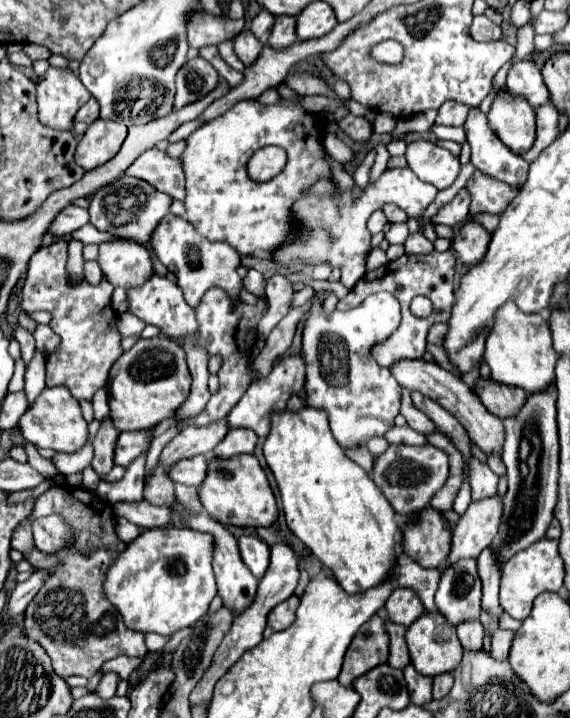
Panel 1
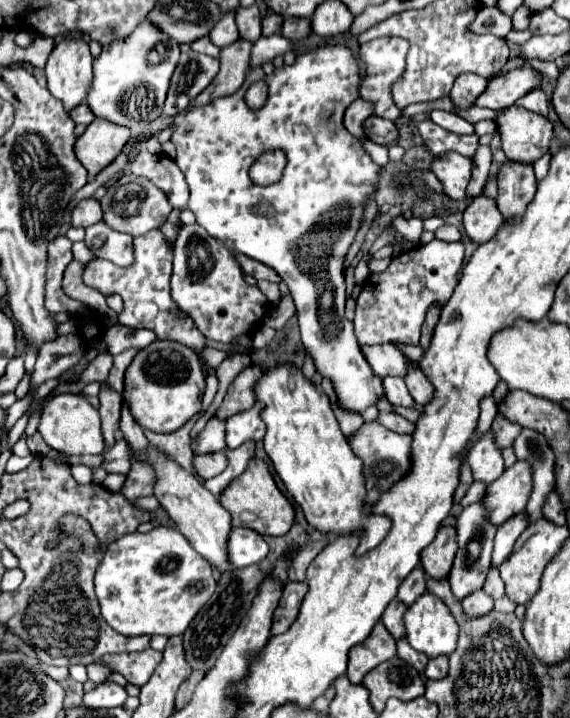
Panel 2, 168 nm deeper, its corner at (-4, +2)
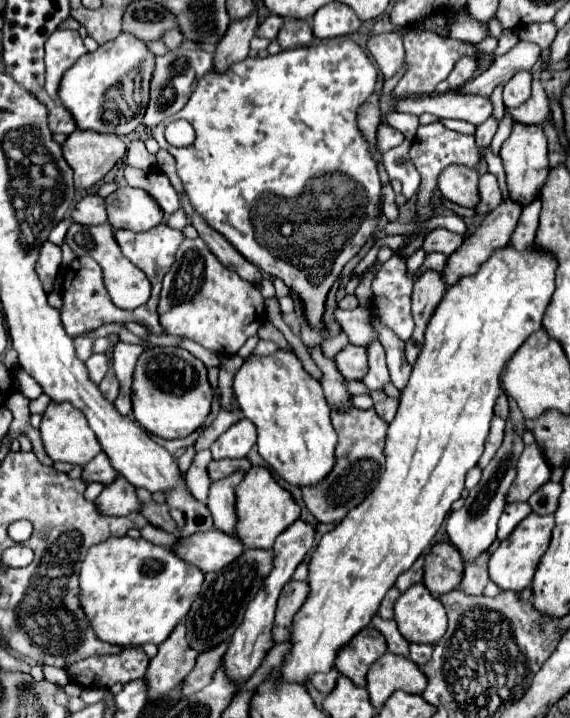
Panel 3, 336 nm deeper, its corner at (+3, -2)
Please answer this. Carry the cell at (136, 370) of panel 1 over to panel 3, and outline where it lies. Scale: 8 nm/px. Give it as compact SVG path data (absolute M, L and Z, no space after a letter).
M179 346L147 348L135 364L131 400L135 420L141 428L159 438L175 440L189 436L205 422L211 410L213 390L207 382L207 368L187 350Z

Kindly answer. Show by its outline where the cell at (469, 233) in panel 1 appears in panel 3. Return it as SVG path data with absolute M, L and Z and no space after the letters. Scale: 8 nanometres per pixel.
M485 174L479 178L479 204L475 206L477 216L485 216L501 202L501 190L497 186L497 178L493 174Z

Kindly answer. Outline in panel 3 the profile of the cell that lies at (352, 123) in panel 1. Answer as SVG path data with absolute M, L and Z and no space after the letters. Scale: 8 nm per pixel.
M381 124L381 126L377 128L377 148L379 148L381 152L387 152L387 150L399 146L403 140L405 140L405 136L403 136L399 130L391 128L389 124Z

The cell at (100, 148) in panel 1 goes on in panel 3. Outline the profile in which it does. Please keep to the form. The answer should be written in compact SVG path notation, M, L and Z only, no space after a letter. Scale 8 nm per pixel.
M75 130L65 142L63 142L63 156L67 164L75 172L75 186L77 188L91 188L97 184L115 164L125 156L125 142L119 136L113 134L99 134L89 130Z

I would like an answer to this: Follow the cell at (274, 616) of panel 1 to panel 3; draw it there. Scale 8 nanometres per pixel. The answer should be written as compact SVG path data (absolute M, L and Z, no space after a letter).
M291 580L289 584L285 584L285 588L279 596L279 602L277 602L277 614L275 614L275 624L273 624L273 640L275 642L287 642L289 624L291 624L295 612L305 602L307 592L309 592L307 582Z

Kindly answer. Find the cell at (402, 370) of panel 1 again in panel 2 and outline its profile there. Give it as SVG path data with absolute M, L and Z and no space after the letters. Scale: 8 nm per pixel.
M378 344L378 346L362 346L362 354L372 370L380 378L388 376L406 376L408 370L408 358L398 350L394 344Z

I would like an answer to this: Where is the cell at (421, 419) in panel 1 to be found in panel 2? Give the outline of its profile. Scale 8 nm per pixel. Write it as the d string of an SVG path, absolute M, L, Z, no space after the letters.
M384 376L382 378L382 384L384 384L384 392L386 392L386 398L392 402L392 404L400 404L400 406L414 406L414 400L404 384L404 378L400 376Z

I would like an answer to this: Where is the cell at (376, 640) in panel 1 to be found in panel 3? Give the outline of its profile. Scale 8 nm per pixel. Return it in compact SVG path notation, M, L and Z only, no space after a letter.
M369 626L365 628L365 632L359 632L357 638L353 638L353 644L349 644L345 652L341 652L335 668L339 670L339 674L347 676L353 684L365 686L365 674L369 666L385 652L387 652L385 638L381 636L381 632Z

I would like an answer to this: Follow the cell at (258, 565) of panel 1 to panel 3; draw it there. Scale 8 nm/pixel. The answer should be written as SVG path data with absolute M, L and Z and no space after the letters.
M213 530L201 532L201 536L189 536L189 540L179 540L173 552L183 556L185 562L195 564L199 570L211 572L237 560L245 552L245 546L239 536Z

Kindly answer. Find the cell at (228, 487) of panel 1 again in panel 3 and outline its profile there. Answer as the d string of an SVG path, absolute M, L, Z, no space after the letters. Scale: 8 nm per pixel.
M251 466L245 472L245 478L235 488L235 510L237 510L237 536L245 546L271 548L275 538L299 518L299 506L293 496L283 490L263 466Z

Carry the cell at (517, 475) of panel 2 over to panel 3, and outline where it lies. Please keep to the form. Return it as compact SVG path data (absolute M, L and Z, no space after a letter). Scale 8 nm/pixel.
M537 444L527 446L517 460L517 476L507 492L507 504L527 502L529 496L549 480L549 474L551 468L541 456Z

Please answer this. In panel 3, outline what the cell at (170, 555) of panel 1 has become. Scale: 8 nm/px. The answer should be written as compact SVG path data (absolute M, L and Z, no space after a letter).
M109 538L89 548L81 572L79 572L79 586L81 586L81 604L85 614L89 616L93 630L103 642L119 644L119 646L143 646L147 642L161 644L173 632L173 628L185 620L193 600L201 594L203 572L181 560L171 548L157 546L145 538Z

